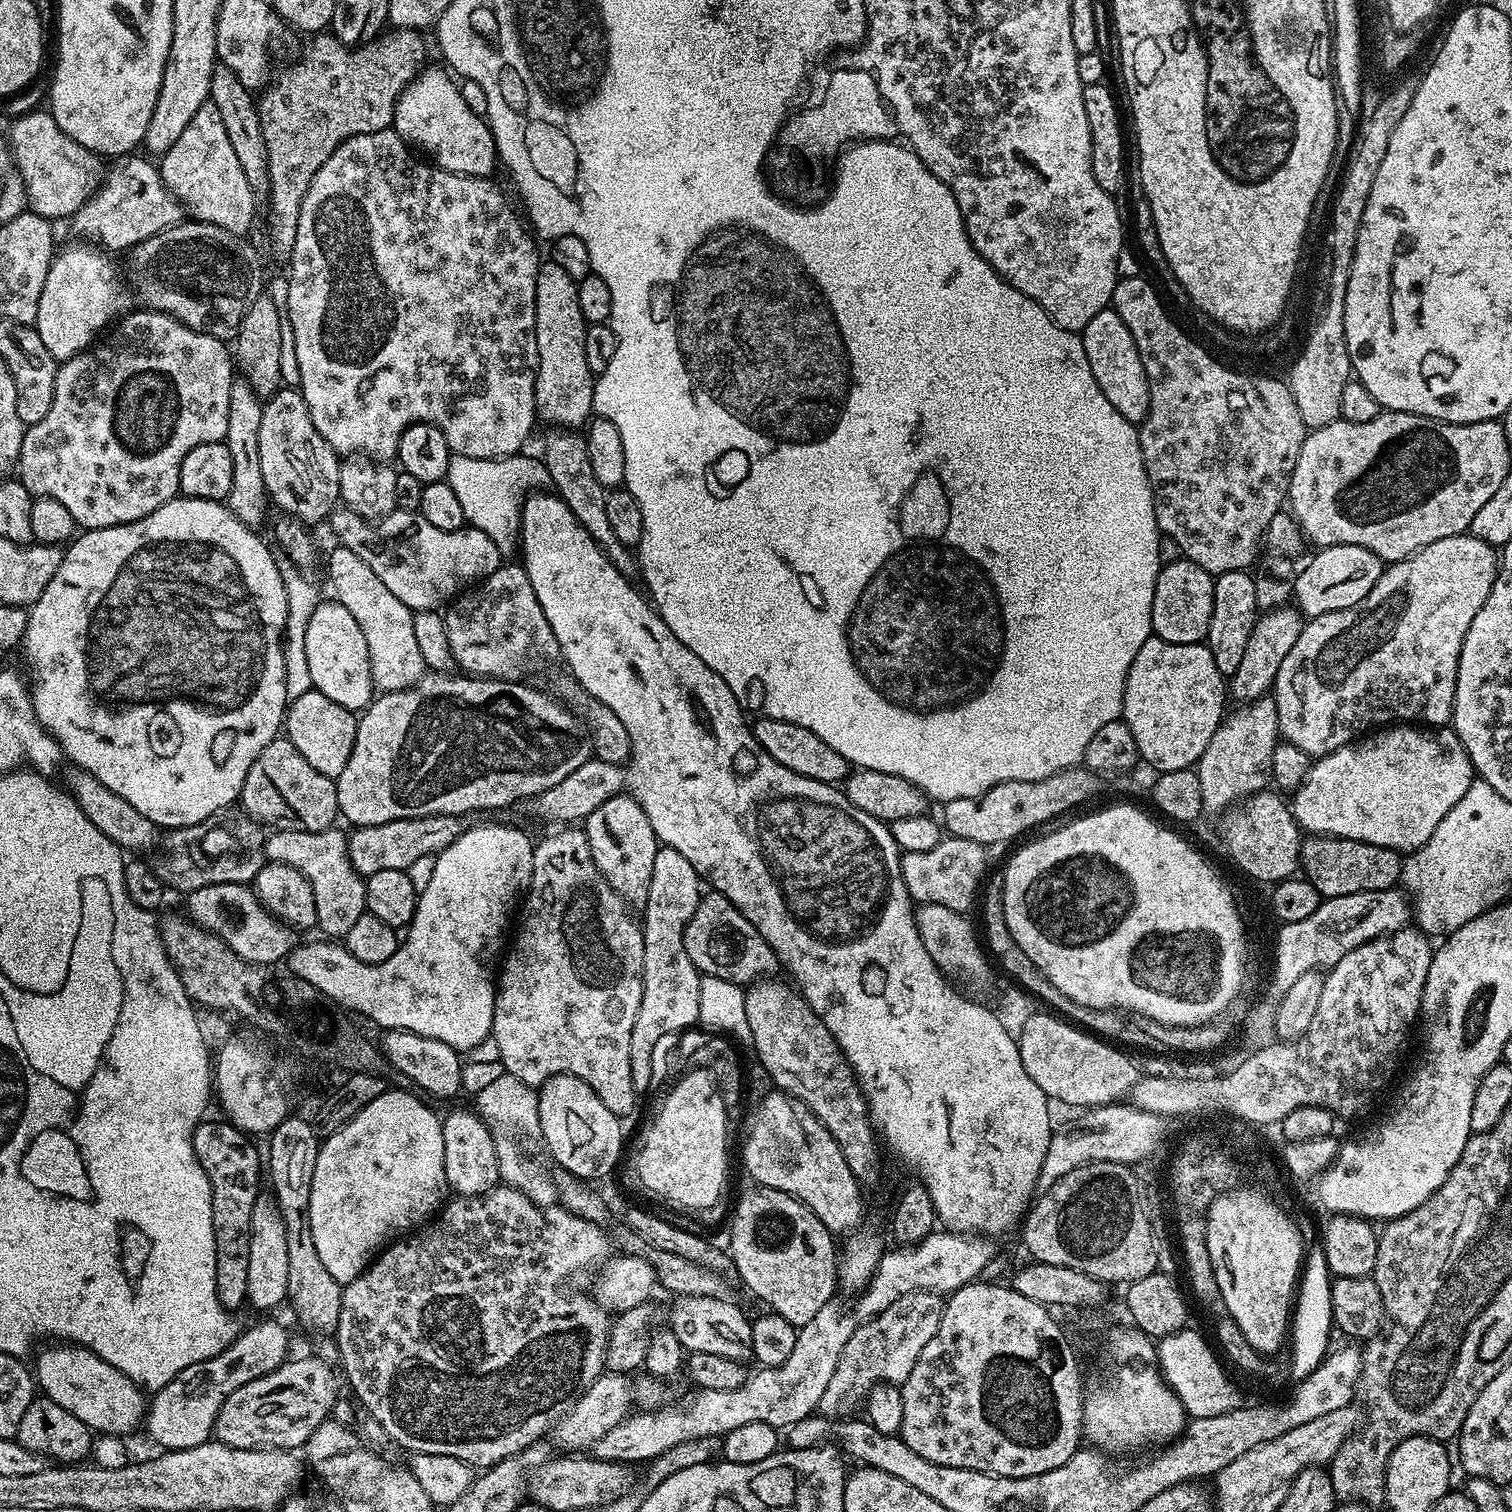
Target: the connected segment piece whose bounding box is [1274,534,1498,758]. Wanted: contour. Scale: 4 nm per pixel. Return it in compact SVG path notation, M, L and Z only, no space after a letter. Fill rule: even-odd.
M1465 534L1450 538L1438 538L1438 542L1430 542L1430 546L1418 550L1413 556L1389 563L1378 578L1378 582L1374 582L1374 590L1370 590L1370 594L1366 594L1366 598L1362 598L1362 602L1358 602L1346 610L1334 610L1330 614L1311 617L1305 623L1302 634L1298 634L1298 642L1294 642L1290 654L1286 654L1285 660L1282 661L1274 685L1280 736L1287 743L1298 746L1298 750L1302 750L1310 758L1319 758L1353 743L1369 730L1376 730L1381 726L1392 726L1397 722L1415 722L1420 726L1447 725L1452 718L1454 690L1458 678L1458 658L1462 654L1462 642L1466 642L1466 630L1470 630L1470 622L1474 622L1474 614L1478 614L1478 610L1482 610L1482 602L1486 602L1486 598L1490 594L1490 586L1494 586L1497 567L1497 549L1491 544L1482 542L1477 536Z

